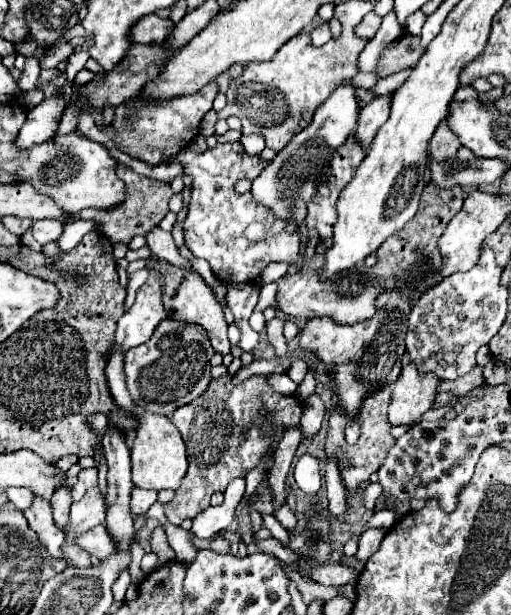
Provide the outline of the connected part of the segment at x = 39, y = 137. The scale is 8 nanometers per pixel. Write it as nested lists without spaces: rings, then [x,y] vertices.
[[[61,97],[45,99],[35,109],[31,109],[27,113],[25,125],[17,135],[17,147],[29,149],[33,145],[49,141],[61,121],[63,109],[65,109],[65,101]]]

